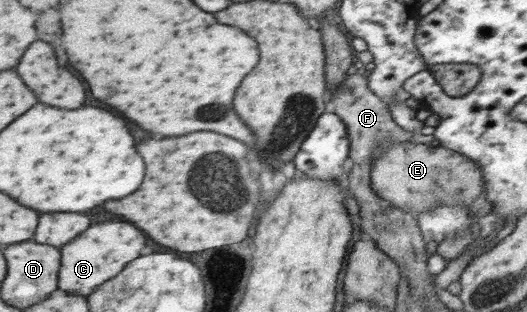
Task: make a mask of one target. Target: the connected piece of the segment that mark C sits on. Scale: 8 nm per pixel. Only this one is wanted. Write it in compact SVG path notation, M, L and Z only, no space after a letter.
M104 222L90 226L78 238L70 240L62 252L62 266L60 266L60 290L68 290L68 294L88 296L106 280L114 278L130 260L142 254L146 246L146 236L128 222Z

